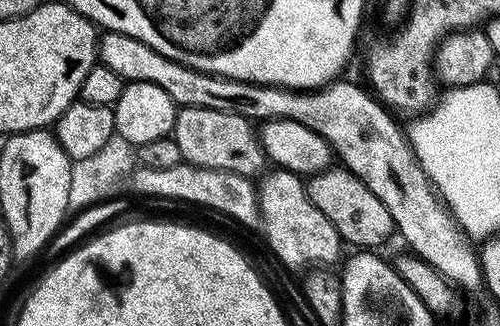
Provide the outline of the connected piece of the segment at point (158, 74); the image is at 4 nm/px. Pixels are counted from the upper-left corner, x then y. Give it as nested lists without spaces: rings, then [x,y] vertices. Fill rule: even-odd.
[[[103,31],[99,35],[98,62],[113,69],[113,73],[120,75],[127,83],[152,83],[165,89],[165,93],[169,93],[169,97],[173,97],[173,101],[179,107],[217,109],[221,113],[233,113],[252,121],[288,119],[313,129],[313,133],[317,133],[329,144],[338,162],[356,175],[378,197],[381,205],[385,205],[385,209],[389,209],[389,217],[393,217],[396,232],[400,236],[403,234],[404,241],[411,246],[408,248],[414,254],[424,259],[429,265],[436,267],[453,284],[477,283],[479,285],[483,283],[481,259],[476,248],[475,251],[471,248],[472,240],[459,228],[458,221],[448,211],[446,203],[440,199],[438,191],[431,184],[430,177],[417,161],[415,150],[411,147],[404,128],[402,131],[395,124],[396,116],[384,107],[366,86],[363,88],[355,83],[336,81],[313,91],[295,91],[291,87],[264,87],[261,83],[246,83],[186,67],[157,53],[157,49],[149,49],[145,41],[137,41],[137,37],[129,37],[125,33],[116,31]]]

